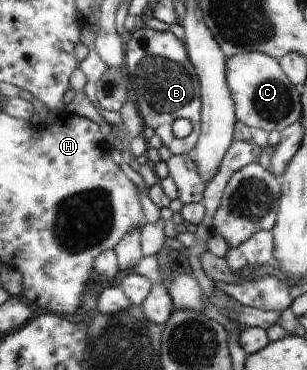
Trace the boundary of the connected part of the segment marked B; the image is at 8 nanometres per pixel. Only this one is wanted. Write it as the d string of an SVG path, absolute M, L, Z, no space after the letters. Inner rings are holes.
M139 24L127 35L124 51L128 99L139 106L143 127L151 128L173 155L191 156L200 139L201 98L196 68L191 66L185 46L169 31L153 32ZM179 118L186 118L193 125L193 132L180 140L172 132L172 124Z

